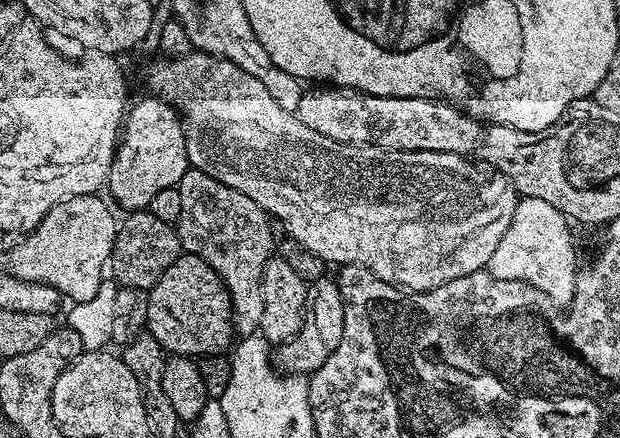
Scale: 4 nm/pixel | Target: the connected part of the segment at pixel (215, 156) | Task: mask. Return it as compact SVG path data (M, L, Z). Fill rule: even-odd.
M194 49L176 59L159 57L159 60L147 71L147 87L151 90L148 92L152 96L169 104L183 120L187 161L194 170L209 173L209 177L237 189L237 193L245 193L245 197L253 197L253 201L257 201L257 205L261 205L261 209L265 209L272 220L280 219L287 226L286 234L290 238L305 249L309 249L309 253L321 257L327 265L356 263L369 269L386 283L402 287L408 293L432 291L457 277L465 277L474 271L484 270L493 257L501 237L505 237L509 225L515 220L515 210L519 205L520 196L513 184L498 171L490 170L472 161L468 156L458 155L452 151L397 151L374 143L333 141L333 137L325 137L317 133L317 129L309 129L309 125L299 120L296 112L281 109L281 105L277 105L277 100L270 95L269 89L265 89L265 85L261 85L261 81L257 81L253 73L245 73L245 69L233 65L233 61L228 59Z

